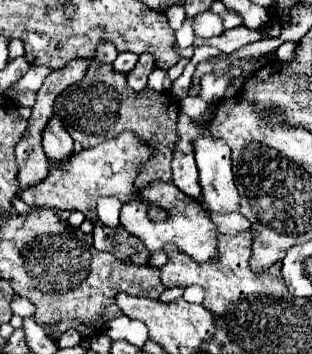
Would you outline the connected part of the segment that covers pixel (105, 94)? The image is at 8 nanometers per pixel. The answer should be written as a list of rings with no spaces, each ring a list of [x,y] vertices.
[[[93,62],[81,82],[75,82],[57,96],[53,112],[55,116],[59,116],[71,138],[83,148],[93,148],[109,138],[115,138],[123,130],[133,130],[145,142],[153,142],[155,146],[153,158],[137,176],[137,188],[145,188],[151,182],[171,181],[171,161],[177,142],[175,124],[179,118],[179,102],[171,92],[157,92],[151,88],[145,88],[143,92],[133,92],[125,80],[125,74],[115,72],[111,64]]]

